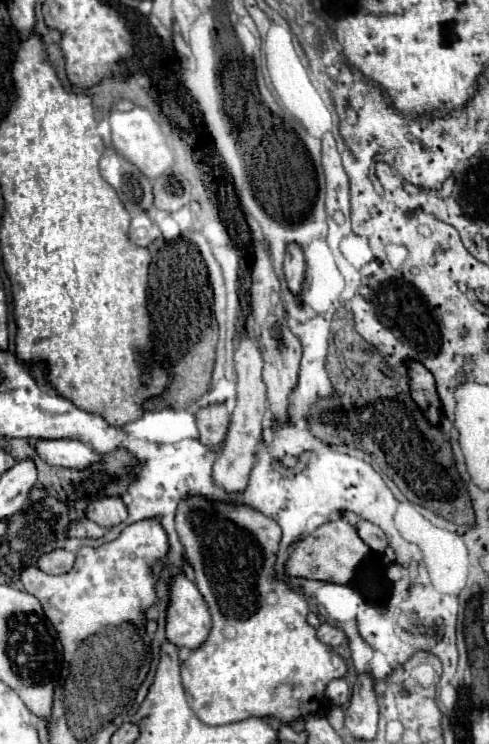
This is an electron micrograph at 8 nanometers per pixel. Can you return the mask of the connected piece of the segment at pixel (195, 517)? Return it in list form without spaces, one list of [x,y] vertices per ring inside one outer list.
[[[188,496],[178,504],[176,510],[176,532],[178,538],[186,550],[186,560],[190,562],[190,566],[194,568],[194,576],[196,576],[196,586],[202,590],[202,596],[210,608],[212,614],[212,630],[208,640],[190,652],[190,658],[186,662],[182,662],[182,684],[186,690],[186,698],[190,708],[196,712],[196,716],[208,724],[208,726],[222,726],[222,724],[232,724],[232,722],[240,722],[246,718],[276,718],[280,724],[290,724],[294,720],[306,718],[310,714],[320,714],[318,710],[326,710],[328,708],[328,700],[326,700],[326,686],[336,680],[336,678],[344,678],[348,674],[348,664],[342,656],[338,656],[336,652],[330,650],[330,646],[322,644],[316,636],[316,628],[308,624],[308,612],[310,612],[310,604],[308,604],[308,596],[304,594],[302,588],[294,588],[288,586],[286,582],[276,578],[276,554],[278,554],[278,546],[280,546],[280,538],[282,538],[282,530],[276,524],[276,520],[272,520],[270,516],[264,516],[262,512],[254,510],[248,504],[230,504],[230,502],[220,502],[220,500],[208,500],[204,496]]]

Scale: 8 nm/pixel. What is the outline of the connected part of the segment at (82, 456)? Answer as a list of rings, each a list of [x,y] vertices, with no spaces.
[[[38,440],[34,444],[38,456],[52,464],[52,466],[66,466],[66,468],[86,468],[88,464],[100,460],[96,452],[88,450],[80,440]]]

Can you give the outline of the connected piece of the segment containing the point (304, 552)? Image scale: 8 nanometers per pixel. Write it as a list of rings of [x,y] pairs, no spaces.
[[[338,518],[336,522],[326,522],[318,526],[312,534],[308,534],[304,540],[300,540],[288,562],[286,562],[286,574],[288,576],[302,576],[312,580],[328,580],[336,584],[348,584],[362,560],[370,556],[368,544],[360,540],[356,526],[352,526],[348,520]]]

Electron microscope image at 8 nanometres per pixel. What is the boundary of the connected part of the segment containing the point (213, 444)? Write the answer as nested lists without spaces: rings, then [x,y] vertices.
[[[208,404],[208,406],[200,408],[194,414],[194,418],[196,418],[198,432],[200,432],[198,440],[202,444],[208,444],[210,448],[218,450],[226,438],[230,418],[232,418],[232,412],[228,410],[228,406],[226,404]]]

